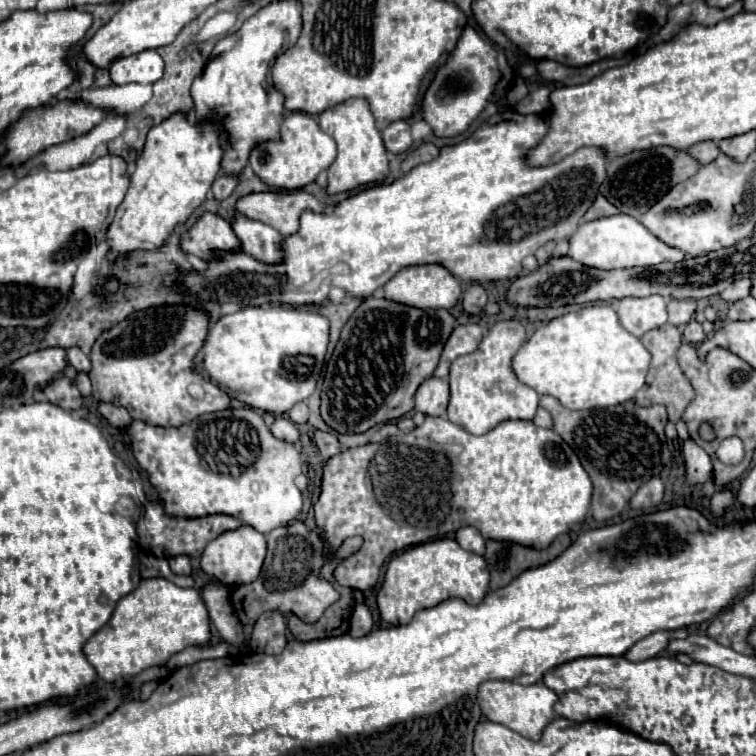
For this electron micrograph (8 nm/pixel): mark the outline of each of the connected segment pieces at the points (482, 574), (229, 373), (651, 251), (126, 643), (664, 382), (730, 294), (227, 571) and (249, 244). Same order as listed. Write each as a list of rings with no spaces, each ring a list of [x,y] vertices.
[[[452,538],[432,540],[396,554],[386,568],[384,582],[378,590],[376,604],[380,618],[388,624],[408,624],[414,612],[432,608],[448,598],[462,598],[466,604],[476,606],[488,590],[488,566],[482,556],[466,552]]]
[[[238,302],[222,305],[220,318],[211,324],[194,364],[202,362],[202,374],[224,388],[230,398],[282,416],[294,404],[306,400],[316,388],[328,346],[328,320],[318,312],[288,305],[241,309],[240,305]]]
[[[616,214],[616,216],[592,220],[590,224],[588,222],[580,224],[578,230],[570,238],[568,258],[576,260],[588,268],[612,270],[612,268],[654,266],[660,262],[682,262],[686,256],[684,256],[684,252],[670,248],[670,246],[662,244],[658,238],[654,238],[636,218],[632,218],[628,214]]]
[[[148,578],[148,580],[142,580],[134,592],[126,594],[116,604],[116,610],[114,610],[112,618],[108,620],[108,624],[102,626],[84,644],[84,654],[86,654],[88,662],[96,668],[96,674],[104,682],[120,682],[120,680],[128,680],[128,678],[140,674],[144,668],[166,662],[172,654],[176,654],[188,646],[206,644],[208,640],[210,640],[210,618],[208,618],[208,610],[204,606],[202,598],[198,596],[198,592],[194,588],[178,588],[176,584],[168,582],[166,578]]]
[[[664,324],[656,330],[650,330],[646,332],[642,338],[642,344],[644,348],[652,354],[652,364],[650,364],[650,372],[646,376],[646,384],[638,390],[634,402],[638,406],[654,406],[654,404],[662,404],[666,406],[668,410],[668,418],[670,422],[678,422],[684,408],[688,406],[688,402],[692,402],[694,398],[694,388],[690,384],[690,380],[684,376],[680,364],[678,364],[678,348],[682,344],[682,332],[678,326],[672,326],[672,324]]]
[[[744,278],[744,280],[736,280],[732,282],[732,286],[728,286],[720,296],[726,300],[726,302],[736,302],[736,300],[742,300],[750,294],[750,280]]]
[[[242,526],[240,530],[228,530],[228,532],[220,534],[220,538],[212,540],[200,558],[200,566],[210,578],[222,582],[224,586],[242,586],[242,584],[250,584],[258,578],[264,556],[266,556],[264,534],[260,534],[258,530],[254,530],[250,526]]]
[[[236,214],[232,230],[240,240],[240,248],[246,254],[252,254],[260,262],[280,262],[280,238],[282,234],[268,224],[250,220],[242,214]]]

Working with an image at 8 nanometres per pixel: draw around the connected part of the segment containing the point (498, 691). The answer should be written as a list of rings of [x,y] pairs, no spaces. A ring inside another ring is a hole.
[[[492,680],[484,682],[478,690],[478,704],[482,708],[482,714],[496,724],[502,724],[520,736],[528,740],[540,740],[544,728],[554,722],[554,704],[558,702],[558,694],[544,686],[542,682],[522,686],[516,682],[506,682],[506,680]]]

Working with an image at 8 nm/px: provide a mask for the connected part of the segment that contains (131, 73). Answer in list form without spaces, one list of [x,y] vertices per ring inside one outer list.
[[[144,50],[116,60],[110,66],[110,76],[114,84],[128,84],[128,82],[154,84],[156,80],[162,78],[162,70],[164,70],[164,62],[158,56],[158,52]]]

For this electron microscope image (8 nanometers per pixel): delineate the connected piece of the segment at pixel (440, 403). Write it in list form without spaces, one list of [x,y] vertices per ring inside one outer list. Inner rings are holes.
[[[432,376],[422,382],[414,396],[416,412],[422,412],[426,416],[446,416],[448,398],[450,398],[448,382]]]

